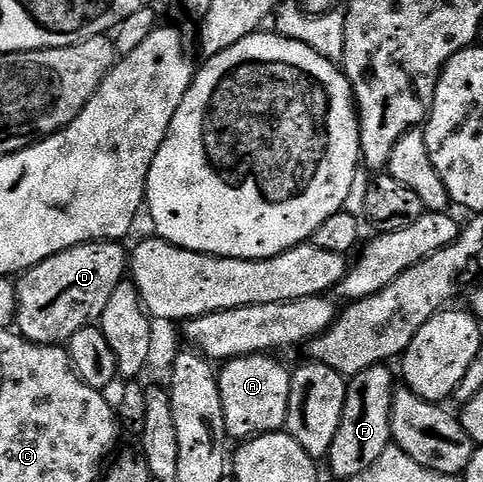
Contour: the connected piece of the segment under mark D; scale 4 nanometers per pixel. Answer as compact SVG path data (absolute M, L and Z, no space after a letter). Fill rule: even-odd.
M94 240L91 244L77 244L60 254L52 254L52 258L44 258L27 272L21 273L17 281L18 314L16 328L21 336L34 344L51 346L65 345L76 334L76 330L89 328L101 321L104 306L108 306L108 298L112 298L112 290L123 283L128 272L128 248L117 240Z

